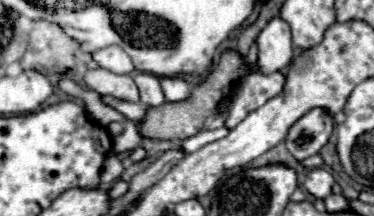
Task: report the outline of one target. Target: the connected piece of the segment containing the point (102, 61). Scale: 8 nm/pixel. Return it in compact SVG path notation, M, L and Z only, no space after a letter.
M108 46L92 54L92 58L106 70L116 72L116 74L130 74L134 72L134 64L130 56L120 48L120 46Z

